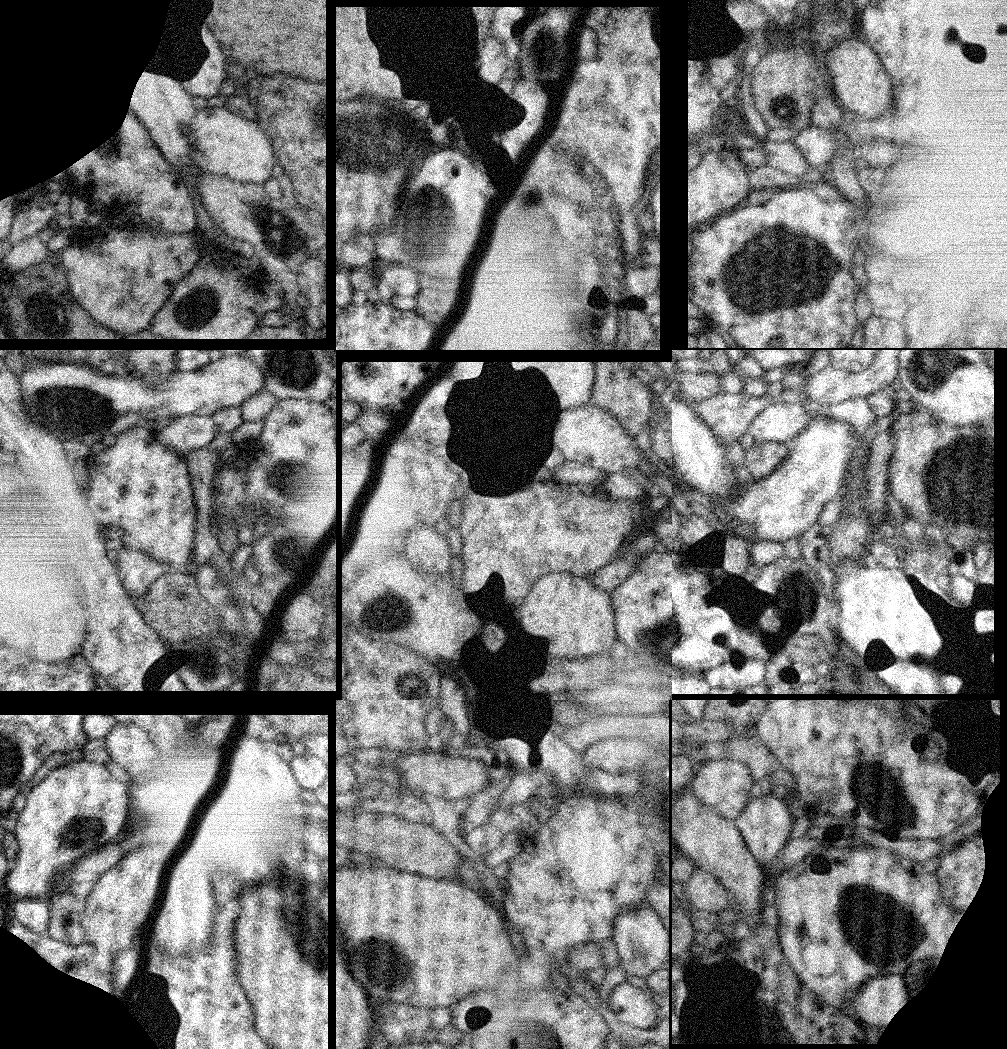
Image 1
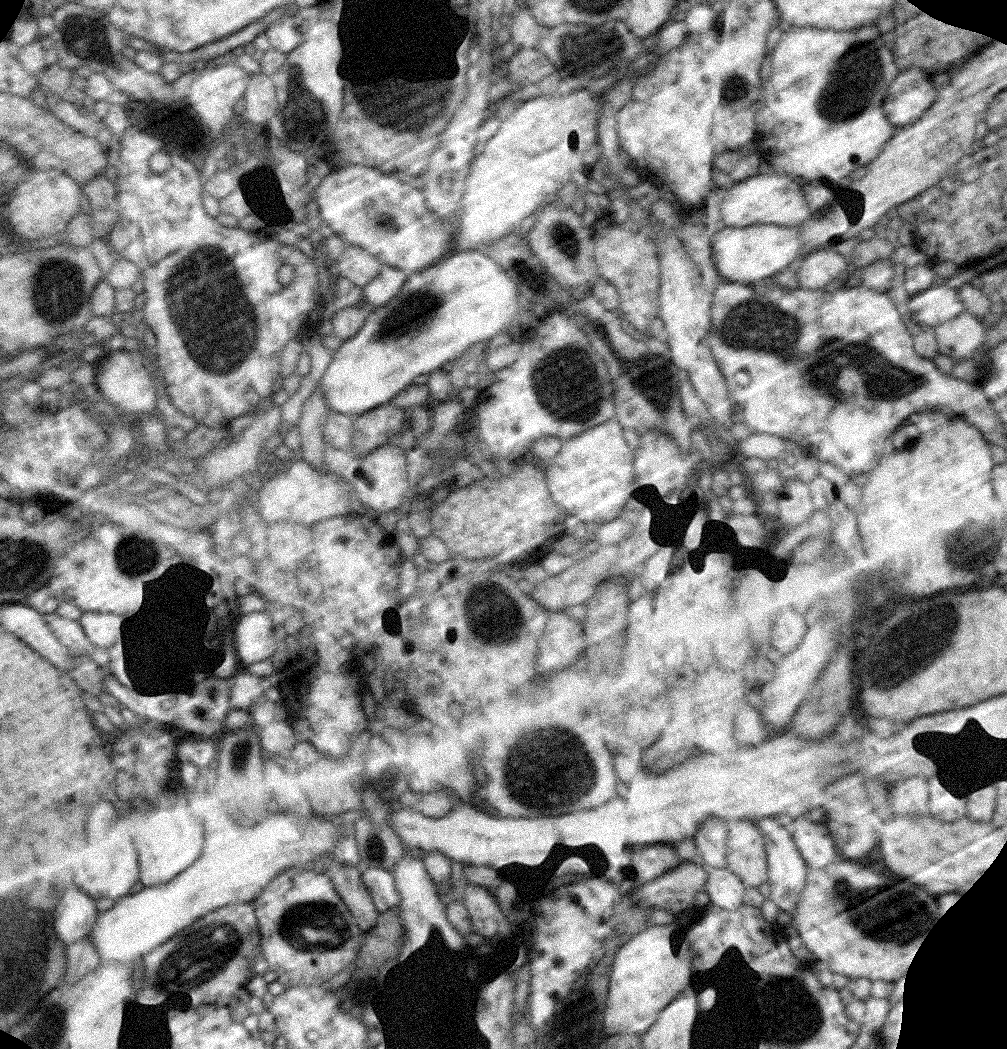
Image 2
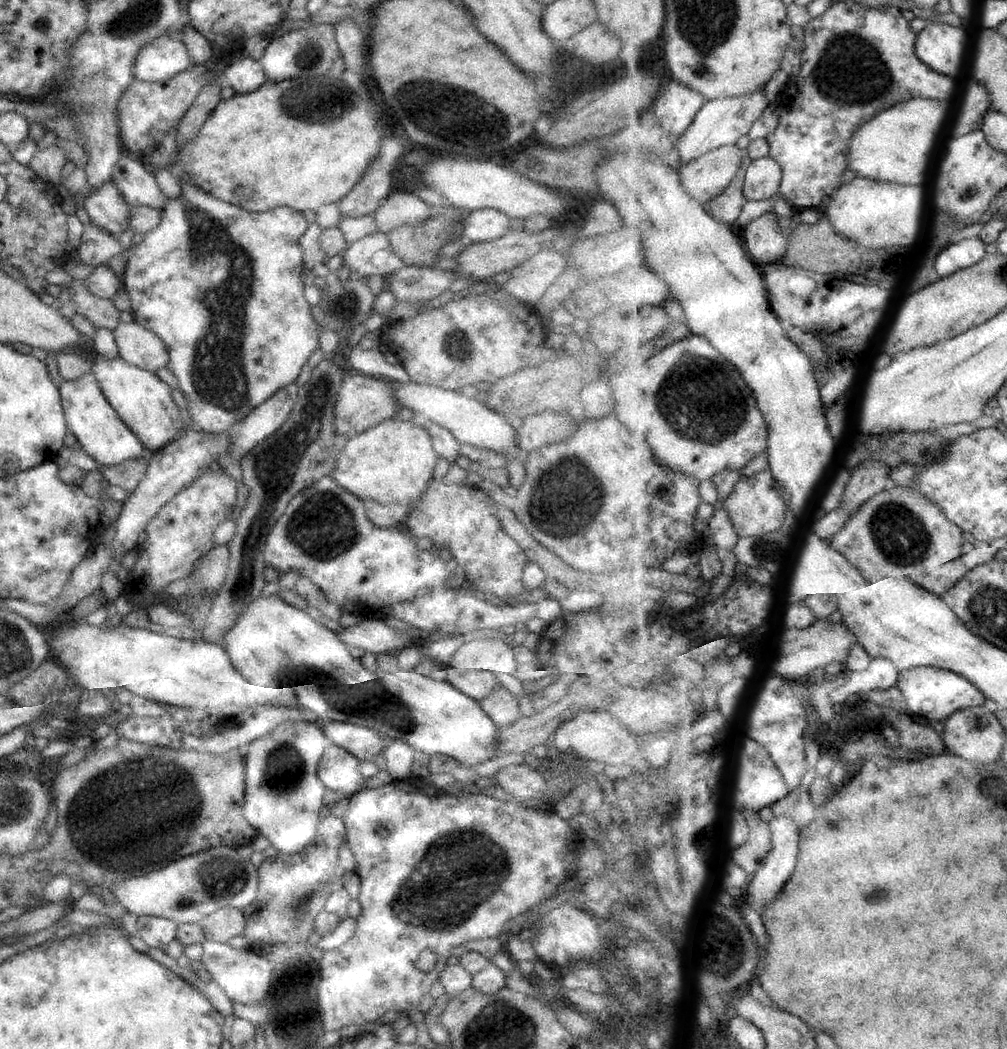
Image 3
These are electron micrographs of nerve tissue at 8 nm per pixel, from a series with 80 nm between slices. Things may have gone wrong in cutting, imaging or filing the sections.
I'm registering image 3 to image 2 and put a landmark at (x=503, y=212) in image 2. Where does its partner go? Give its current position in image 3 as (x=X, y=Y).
(x=186, y=663)

